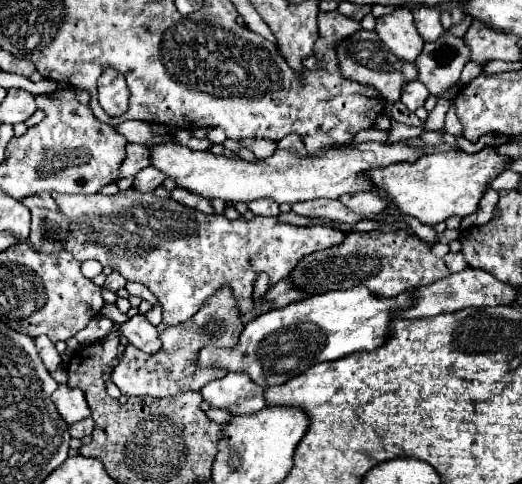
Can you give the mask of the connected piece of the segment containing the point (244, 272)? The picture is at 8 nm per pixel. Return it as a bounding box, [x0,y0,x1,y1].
[52,189,344,325]

